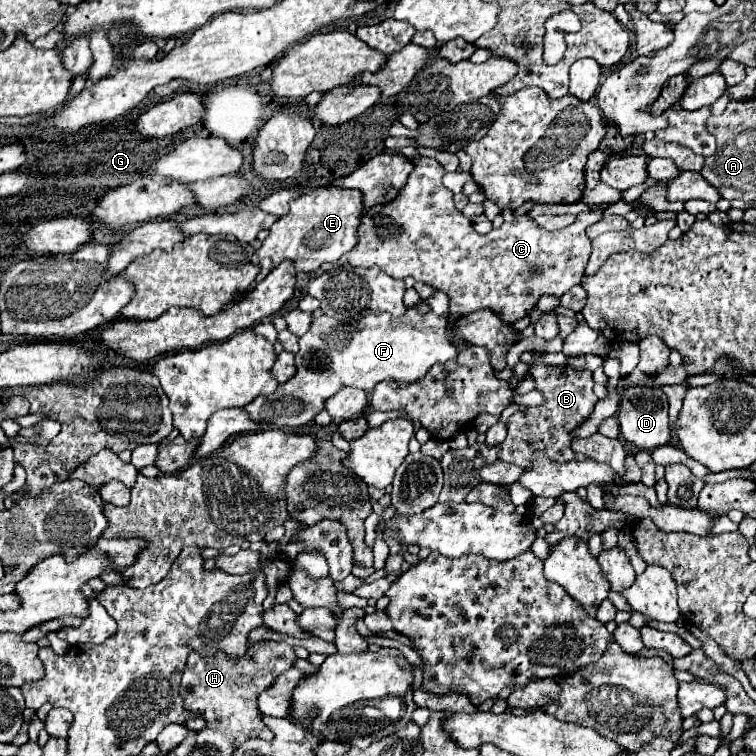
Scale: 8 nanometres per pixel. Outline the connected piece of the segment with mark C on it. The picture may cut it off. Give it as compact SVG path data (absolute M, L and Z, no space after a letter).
M417 158L413 160L415 168L409 174L407 184L399 192L399 198L387 206L375 206L375 210L367 210L361 216L359 230L357 230L357 246L347 252L337 266L361 266L371 268L379 266L391 278L407 278L413 276L417 282L425 282L435 290L445 292L451 298L451 314L465 316L475 310L489 308L491 312L499 314L505 324L513 324L527 314L531 314L537 306L537 300L543 294L563 296L573 286L581 284L585 274L589 256L591 256L591 240L587 238L587 226L599 222L603 218L603 210L609 204L593 206L591 212L581 212L577 220L561 228L559 232L549 232L539 228L529 216L515 216L513 210L503 210L503 226L491 230L489 234L477 234L471 220L465 218L453 204L453 194L441 184L445 174L443 166L435 158Z

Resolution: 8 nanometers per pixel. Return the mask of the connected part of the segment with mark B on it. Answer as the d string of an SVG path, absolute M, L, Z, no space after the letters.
M533 364L529 374L535 380L535 388L543 392L545 402L539 408L533 408L527 414L527 418L519 410L507 420L507 438L501 444L499 460L529 468L533 464L533 452L539 450L551 462L571 462L575 458L575 454L571 450L571 430L575 430L579 424L583 424L589 418L589 414L593 412L593 406L597 402L597 396L593 394L591 372L565 366L557 374L551 374L545 378L545 366Z

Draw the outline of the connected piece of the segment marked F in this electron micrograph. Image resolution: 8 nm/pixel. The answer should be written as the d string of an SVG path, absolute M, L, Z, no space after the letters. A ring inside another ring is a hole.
M409 308L405 316L391 318L389 314L371 314L365 316L359 322L339 322L331 316L317 316L311 324L311 330L299 338L299 352L295 356L297 360L297 374L287 380L285 384L279 384L277 390L269 396L259 396L245 412L249 418L261 424L273 424L283 428L301 428L315 420L315 416L323 410L323 404L327 398L337 394L345 386L361 388L365 392L371 392L381 380L397 380L397 382L417 382L423 378L435 364L447 362L455 358L457 346L451 342L451 322L445 316L437 316L433 312L419 314L415 308Z

